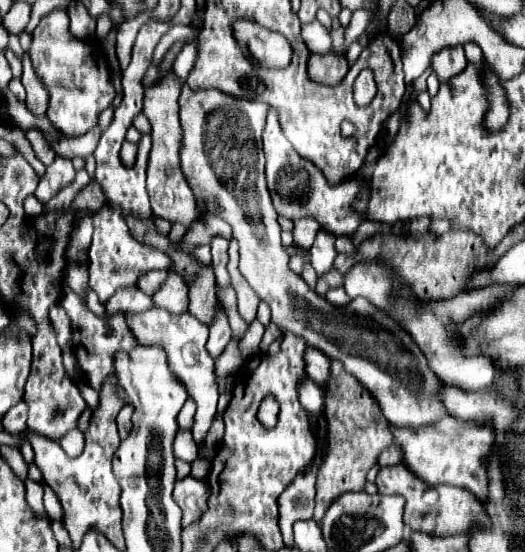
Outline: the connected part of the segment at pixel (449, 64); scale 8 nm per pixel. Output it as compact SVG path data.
M446 47L432 55L432 69L440 81L448 81L452 75L460 73L466 67L466 55L462 47Z

